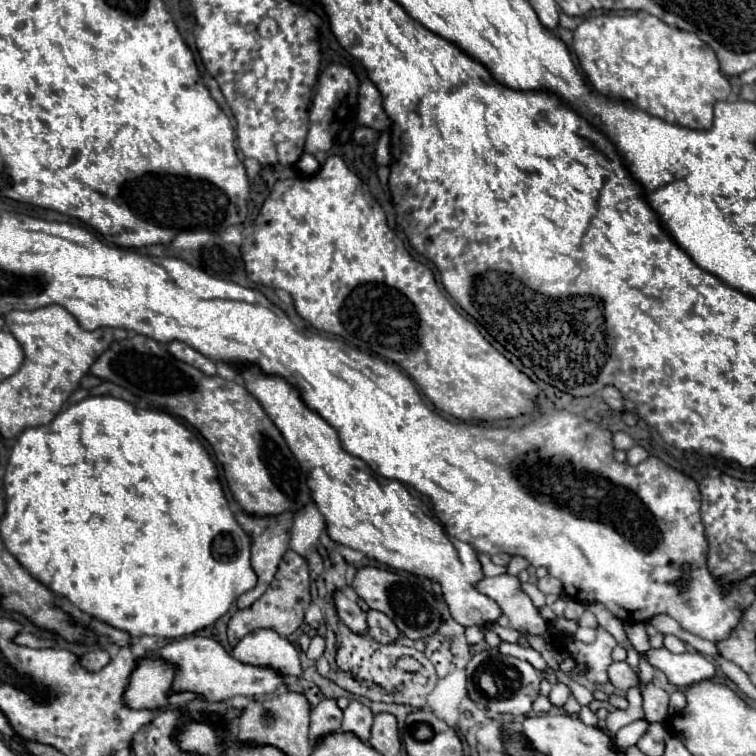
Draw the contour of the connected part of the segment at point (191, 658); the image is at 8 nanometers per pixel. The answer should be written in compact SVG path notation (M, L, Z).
M188 636L180 638L168 646L164 646L158 656L164 660L176 664L178 674L174 678L174 690L190 690L200 696L204 696L206 702L222 702L232 696L248 696L248 698L258 698L262 694L272 694L280 686L284 686L284 676L278 674L272 668L266 666L252 666L236 660L230 656L214 638L202 638L202 636Z

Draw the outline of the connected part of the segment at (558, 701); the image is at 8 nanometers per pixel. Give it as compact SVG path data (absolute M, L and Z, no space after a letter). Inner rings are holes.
M556 682L556 684L552 686L552 692L550 692L548 700L550 700L554 706L560 706L560 708L562 708L562 706L566 704L568 696L570 696L570 688L568 688L564 682Z

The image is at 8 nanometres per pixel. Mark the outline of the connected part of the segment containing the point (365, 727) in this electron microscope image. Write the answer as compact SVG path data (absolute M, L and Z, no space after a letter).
M350 700L348 708L344 710L342 730L354 732L360 740L368 742L368 738L370 738L370 728L372 728L372 718L374 718L374 714L370 712L368 706L364 706L364 704L358 702L358 700Z

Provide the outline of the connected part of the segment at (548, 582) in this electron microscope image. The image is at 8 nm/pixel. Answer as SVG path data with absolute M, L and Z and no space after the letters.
M550 574L538 580L538 588L540 588L544 594L556 594L556 596L560 596L560 594L564 592L564 590L562 590L562 582L560 582L558 578L550 576Z

